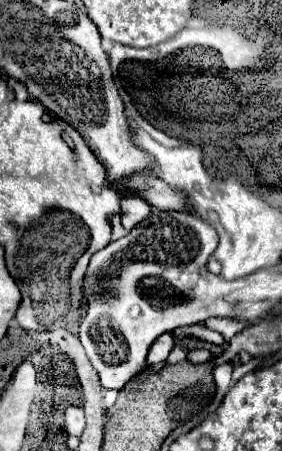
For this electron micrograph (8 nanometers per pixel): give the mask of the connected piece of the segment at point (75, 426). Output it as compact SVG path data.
M68 407L66 413L64 413L64 419L66 419L66 431L70 435L80 435L82 429L84 429L84 411L80 407Z

